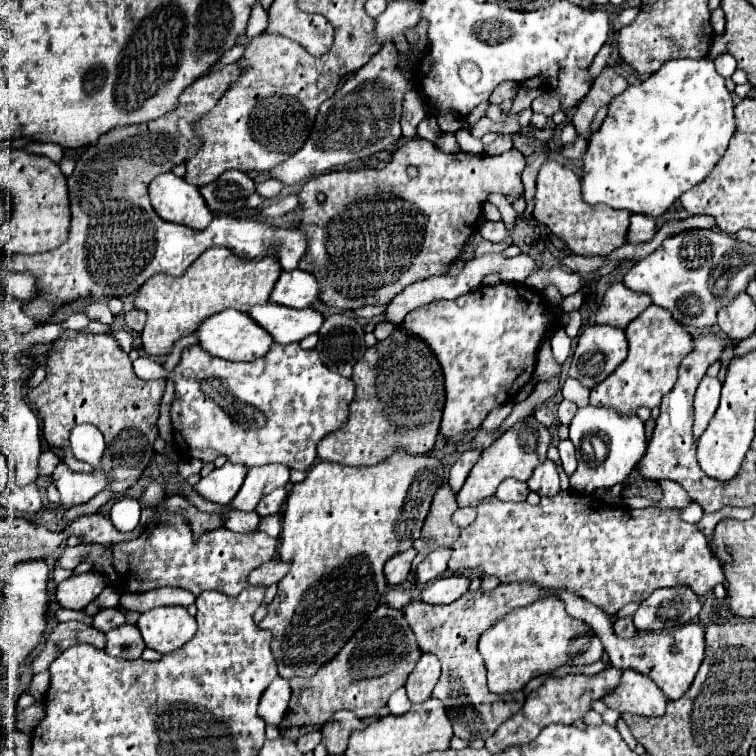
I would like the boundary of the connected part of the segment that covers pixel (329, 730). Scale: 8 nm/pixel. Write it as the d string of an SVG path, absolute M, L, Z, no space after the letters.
M336 711L332 715L332 721L324 725L322 729L322 741L330 755L340 755L346 751L346 743L352 731L362 729L364 721L358 719L352 711Z

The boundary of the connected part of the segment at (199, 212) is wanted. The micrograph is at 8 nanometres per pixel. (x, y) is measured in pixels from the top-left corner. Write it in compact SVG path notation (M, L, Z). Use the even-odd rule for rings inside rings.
M162 173L150 181L150 201L154 211L170 223L204 229L212 221L212 211L196 187L174 173Z

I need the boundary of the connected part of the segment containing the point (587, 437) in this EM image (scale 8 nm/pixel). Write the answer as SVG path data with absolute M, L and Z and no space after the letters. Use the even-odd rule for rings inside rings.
M582 407L570 423L570 441L576 447L578 469L570 477L570 487L576 493L590 495L598 487L622 483L632 473L634 465L646 453L644 423L636 415L618 415L608 407Z

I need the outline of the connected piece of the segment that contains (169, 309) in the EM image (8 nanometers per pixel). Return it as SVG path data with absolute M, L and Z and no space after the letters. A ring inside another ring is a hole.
M212 247L206 249L182 277L168 277L162 273L152 275L138 291L134 305L148 313L142 345L148 355L166 355L174 341L190 335L210 315L224 309L248 311L250 305L266 303L282 269L276 253L264 259L240 259L230 249Z

